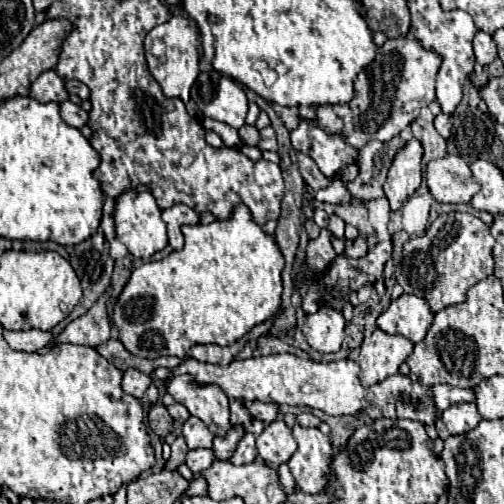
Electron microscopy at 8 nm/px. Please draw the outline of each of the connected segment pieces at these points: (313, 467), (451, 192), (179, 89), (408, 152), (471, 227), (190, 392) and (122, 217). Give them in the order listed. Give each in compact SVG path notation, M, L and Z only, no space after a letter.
M294 425L294 439L298 441L296 453L290 457L288 467L300 491L316 495L324 491L330 473L330 461L334 447L326 435L316 427Z
M446 155L426 165L426 183L440 203L468 203L478 193L470 167L458 155Z
M172 15L166 23L154 27L146 35L146 61L166 97L188 97L188 91L200 73L200 37L196 25L184 15Z
M410 139L394 157L384 183L384 193L390 201L390 209L398 211L402 203L420 187L422 181L422 145L418 139Z
M444 213L420 237L404 243L402 261L396 267L396 281L404 293L418 295L430 303L430 311L438 313L444 307L466 301L466 291L486 279L494 271L492 261L494 237L490 229L470 213Z
M178 375L168 383L168 393L172 393L172 397L182 403L190 415L202 419L214 435L224 437L232 427L228 397L218 385L198 385L190 375Z
M124 191L114 201L114 215L112 217L114 217L114 227L116 227L116 239L120 239L134 257L148 259L156 251L160 251L168 245L166 223L160 217L160 209L158 209L152 193L142 191L142 193L134 195L134 191Z

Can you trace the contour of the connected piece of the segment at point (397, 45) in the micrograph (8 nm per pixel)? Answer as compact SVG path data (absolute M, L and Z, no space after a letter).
M414 37L388 39L378 49L376 59L368 65L370 77L366 77L366 69L362 69L362 75L358 75L354 81L354 99L334 107L318 105L314 123L318 123L318 127L326 127L330 135L342 135L346 143L358 149L362 149L372 139L390 141L420 115L422 105L428 105L436 99L434 79L440 61L442 59L438 53L426 51Z

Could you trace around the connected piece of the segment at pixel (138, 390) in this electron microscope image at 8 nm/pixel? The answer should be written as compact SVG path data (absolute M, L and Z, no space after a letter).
M128 369L128 371L124 371L122 389L124 389L128 395L136 397L136 399L140 399L140 397L146 393L146 389L150 387L150 383L152 383L150 375L140 373L138 369Z

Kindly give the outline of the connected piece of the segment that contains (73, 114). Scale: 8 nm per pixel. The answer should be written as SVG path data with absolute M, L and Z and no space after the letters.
M72 101L60 103L60 115L62 115L62 119L68 125L72 125L76 129L80 129L82 125L86 125L86 121L88 121L88 113L82 107L78 107L76 103L72 103Z

